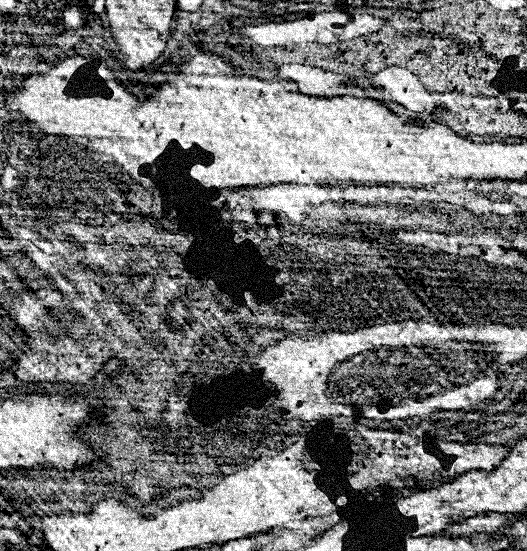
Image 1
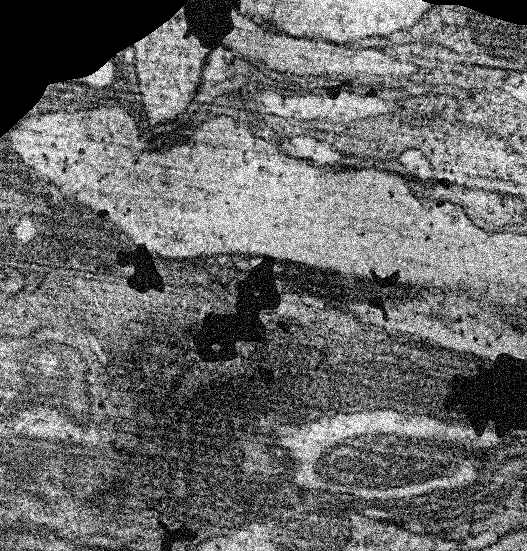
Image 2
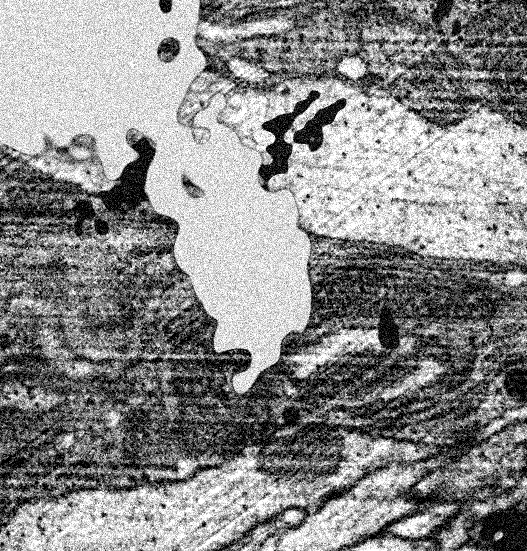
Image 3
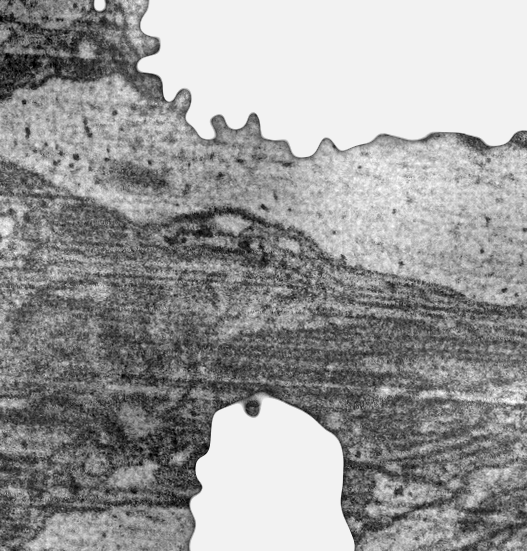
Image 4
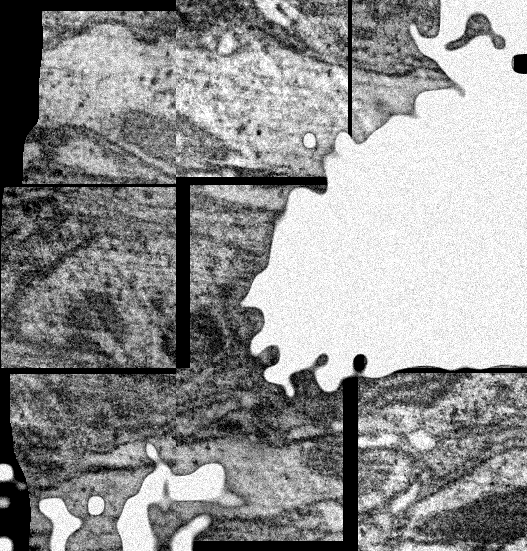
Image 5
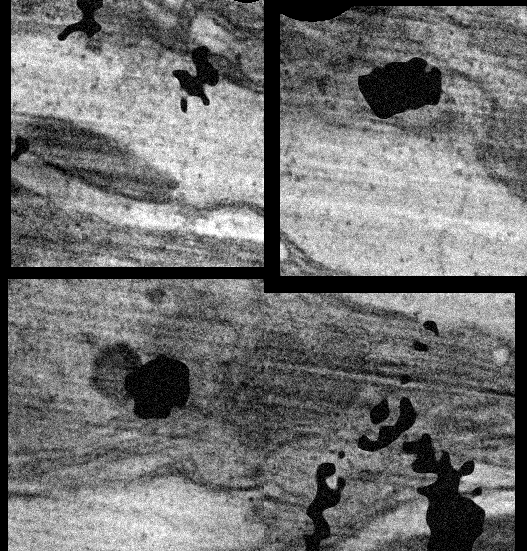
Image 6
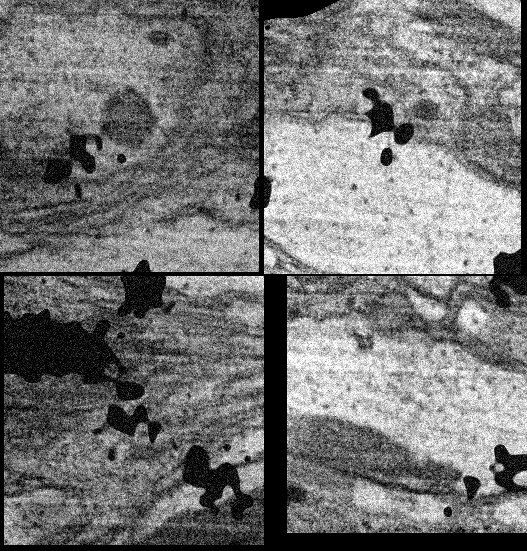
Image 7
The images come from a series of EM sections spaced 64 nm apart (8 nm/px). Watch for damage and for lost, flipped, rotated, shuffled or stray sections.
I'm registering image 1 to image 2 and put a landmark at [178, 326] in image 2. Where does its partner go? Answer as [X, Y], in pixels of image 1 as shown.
[175, 262]

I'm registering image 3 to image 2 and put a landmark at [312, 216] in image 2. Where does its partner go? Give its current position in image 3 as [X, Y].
[263, 139]

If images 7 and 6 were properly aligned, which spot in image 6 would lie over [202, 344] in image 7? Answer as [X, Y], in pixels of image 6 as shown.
[429, 371]

